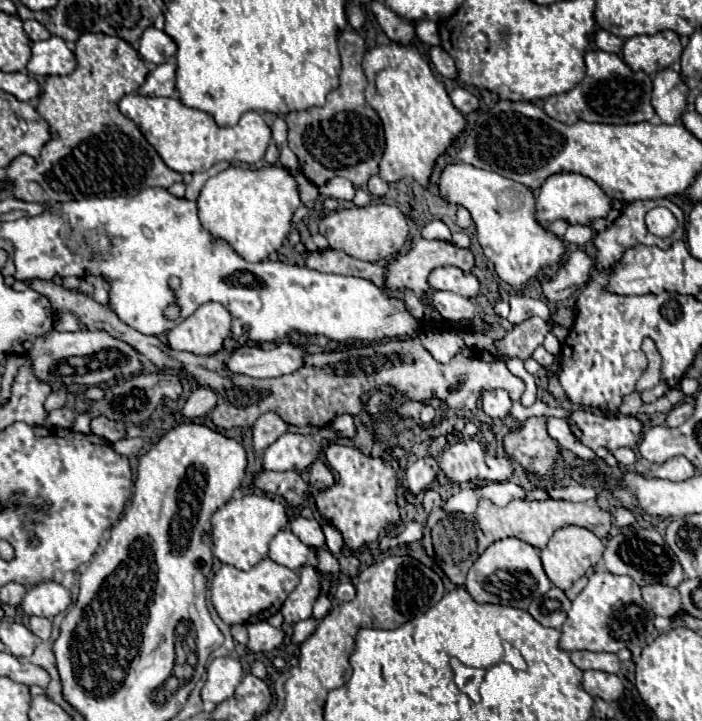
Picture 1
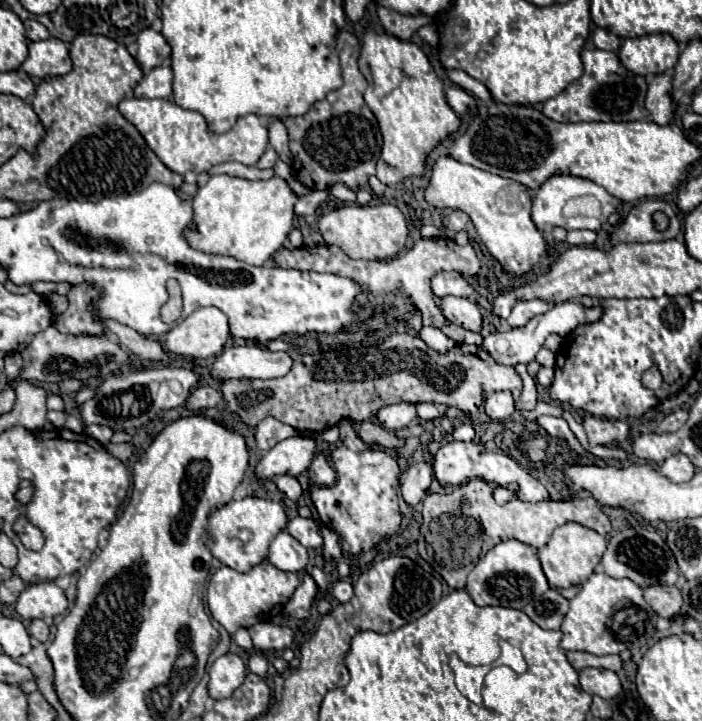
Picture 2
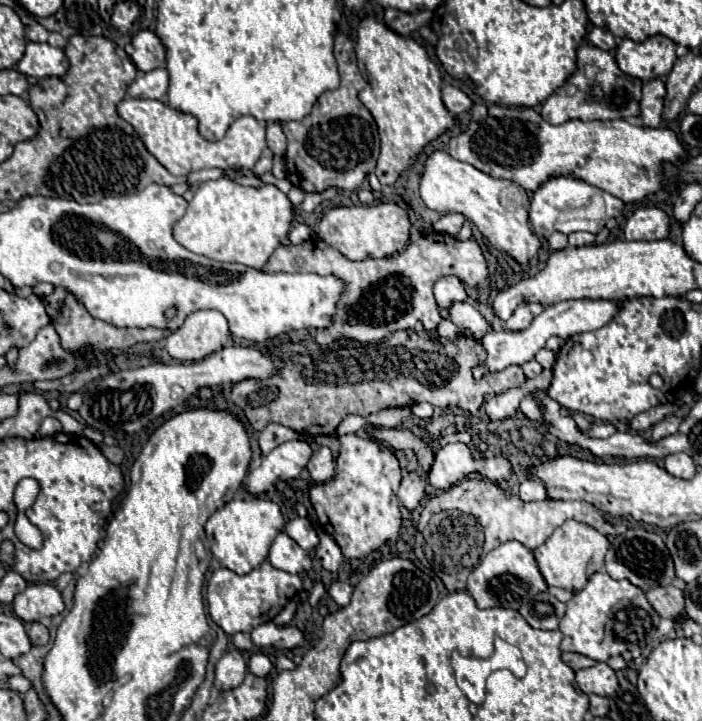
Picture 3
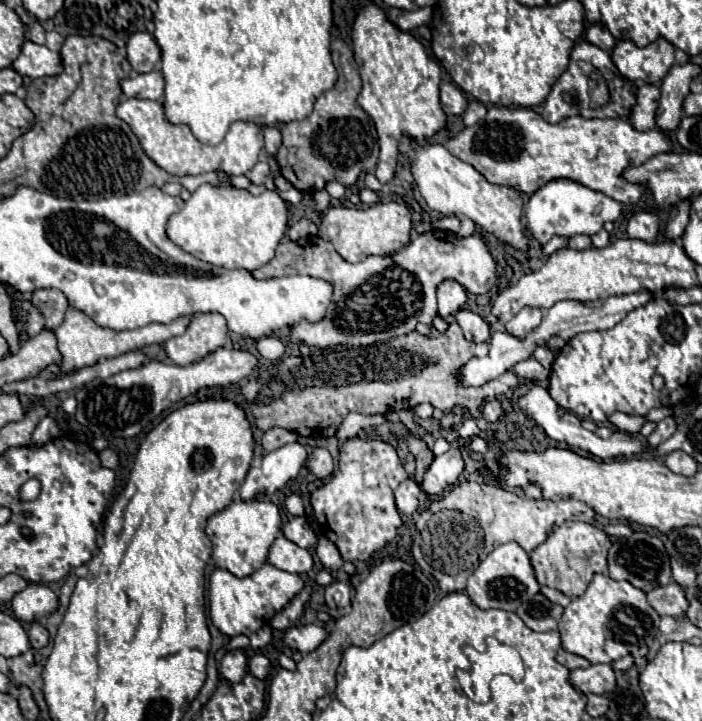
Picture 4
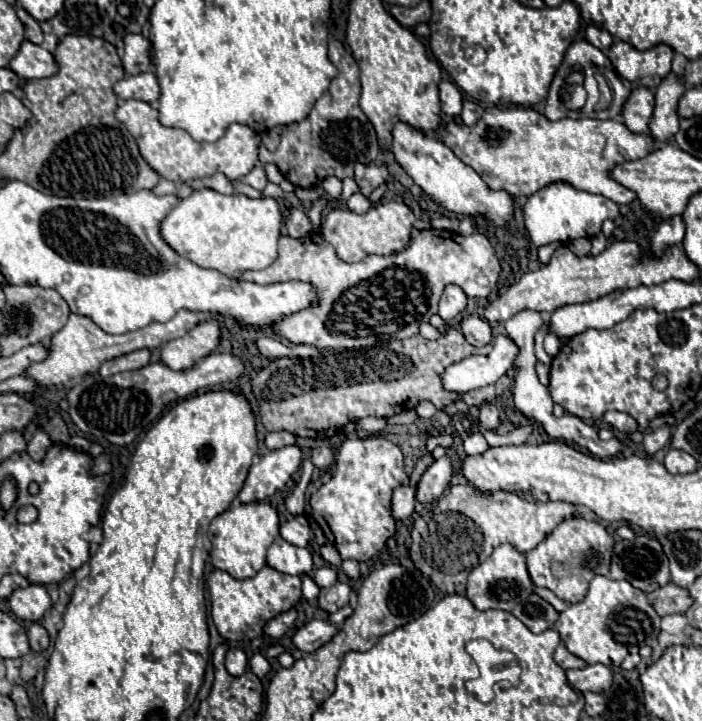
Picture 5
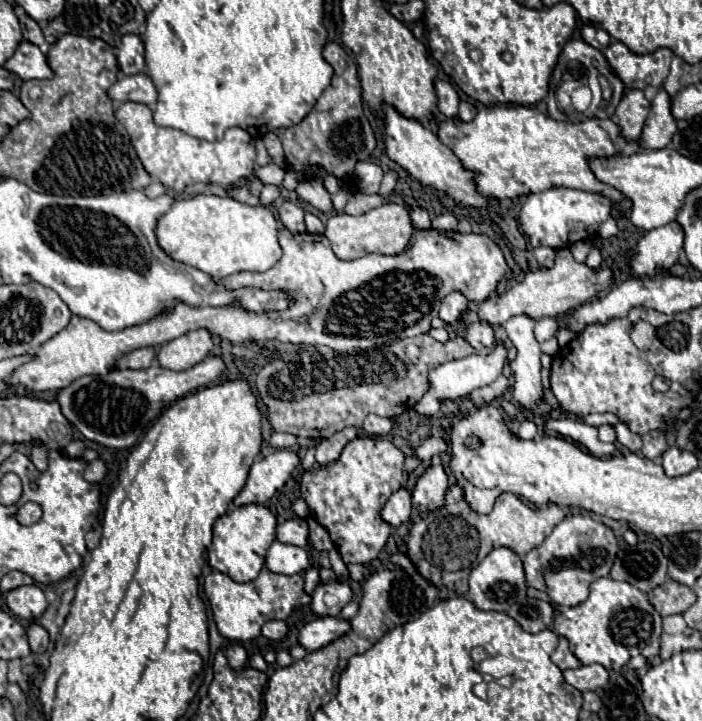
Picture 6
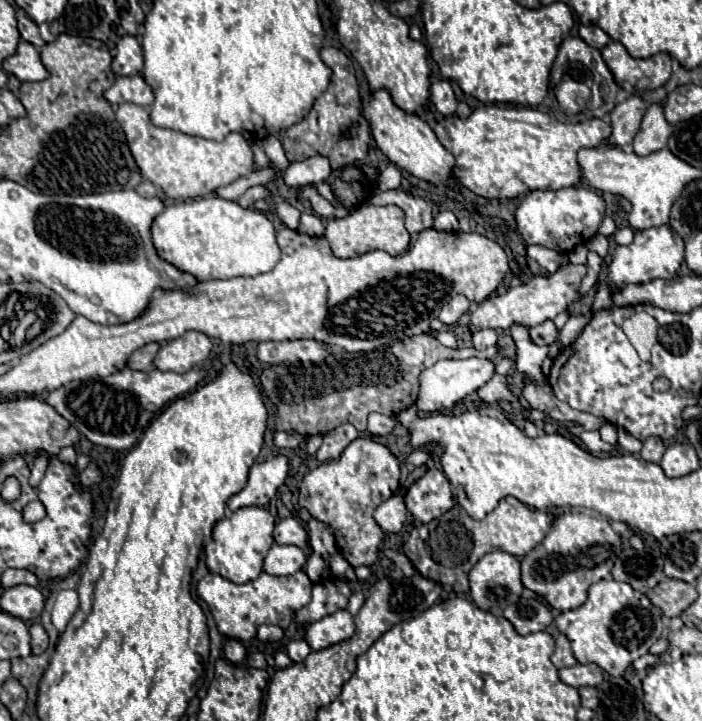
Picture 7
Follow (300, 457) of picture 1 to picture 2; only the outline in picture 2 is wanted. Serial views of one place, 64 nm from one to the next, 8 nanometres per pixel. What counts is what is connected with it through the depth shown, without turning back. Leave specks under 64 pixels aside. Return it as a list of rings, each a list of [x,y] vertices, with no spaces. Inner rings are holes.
[[[290,436],[280,440],[274,448],[270,448],[260,464],[256,466],[256,476],[268,480],[276,474],[298,476],[304,472],[316,454],[316,440],[308,436]]]

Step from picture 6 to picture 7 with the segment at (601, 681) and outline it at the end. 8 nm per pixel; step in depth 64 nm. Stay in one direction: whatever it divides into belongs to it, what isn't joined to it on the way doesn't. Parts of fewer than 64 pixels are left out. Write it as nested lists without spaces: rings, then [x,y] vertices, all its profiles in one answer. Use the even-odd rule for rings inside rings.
[[[578,664],[572,668],[562,668],[560,680],[574,688],[582,688],[582,686],[596,688],[604,682],[604,670],[598,664]]]

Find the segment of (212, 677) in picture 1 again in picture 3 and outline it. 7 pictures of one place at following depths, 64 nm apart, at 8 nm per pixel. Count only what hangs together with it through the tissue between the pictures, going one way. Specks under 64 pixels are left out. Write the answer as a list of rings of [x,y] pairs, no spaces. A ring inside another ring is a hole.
[[[230,650],[216,662],[214,688],[218,692],[232,690],[242,684],[244,676],[246,676],[246,660],[238,650]]]

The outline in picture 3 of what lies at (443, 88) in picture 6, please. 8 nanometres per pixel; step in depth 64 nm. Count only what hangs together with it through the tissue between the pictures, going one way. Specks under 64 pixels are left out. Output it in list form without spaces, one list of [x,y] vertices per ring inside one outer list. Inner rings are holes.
[[[448,84],[448,86],[442,88],[442,100],[444,100],[446,108],[448,108],[454,116],[470,110],[472,104],[474,104],[472,98],[470,98],[460,86],[454,86],[454,84]]]

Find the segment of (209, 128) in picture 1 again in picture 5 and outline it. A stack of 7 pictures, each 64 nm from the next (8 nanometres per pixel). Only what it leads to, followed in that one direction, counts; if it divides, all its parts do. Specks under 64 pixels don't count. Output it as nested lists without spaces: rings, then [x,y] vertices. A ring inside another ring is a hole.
[[[124,100],[116,110],[116,118],[124,122],[128,132],[134,136],[146,162],[162,178],[168,178],[176,184],[188,182],[192,178],[202,178],[214,172],[222,172],[230,180],[242,180],[258,162],[260,134],[244,124],[232,124],[218,142],[204,144],[204,142],[196,142],[188,132],[180,128],[162,126],[158,120],[158,110],[142,100]]]

